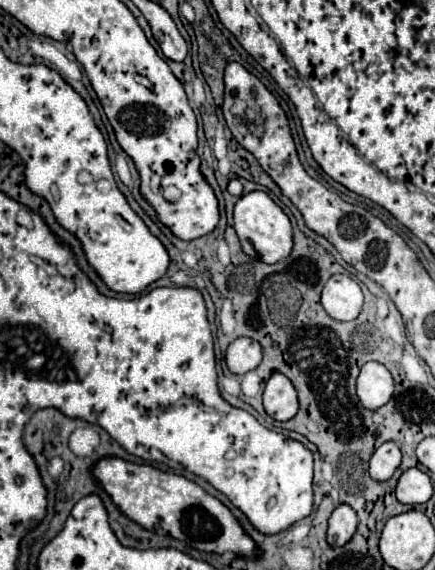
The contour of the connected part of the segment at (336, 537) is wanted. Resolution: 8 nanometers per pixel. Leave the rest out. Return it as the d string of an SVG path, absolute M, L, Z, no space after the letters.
M341 503L339 507L335 507L335 511L329 517L327 541L333 547L343 547L353 537L355 529L357 529L357 515L355 515L355 511L347 503Z

